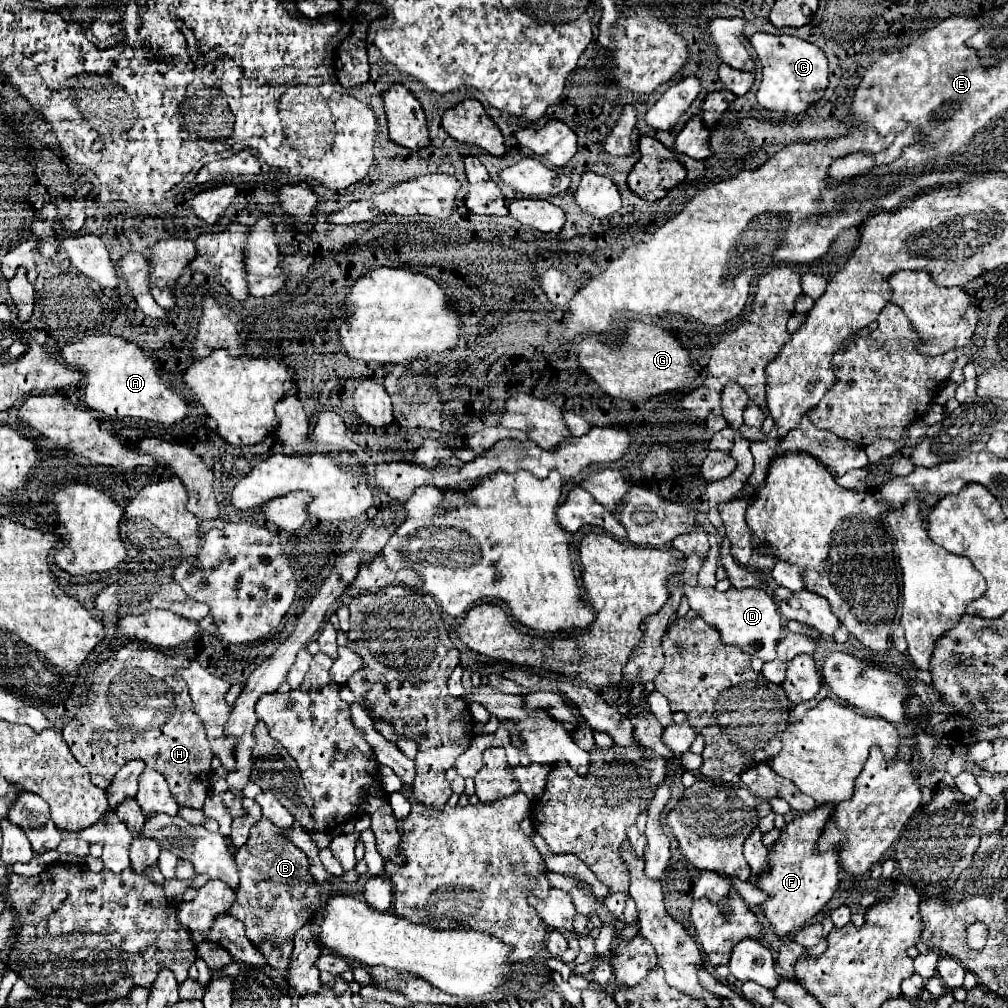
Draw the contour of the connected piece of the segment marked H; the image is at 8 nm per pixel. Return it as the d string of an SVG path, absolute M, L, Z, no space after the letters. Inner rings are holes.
M130 642L116 650L108 660L96 664L96 678L90 678L90 686L118 686L118 694L96 694L78 708L78 712L68 720L62 728L62 738L70 746L74 758L90 770L90 778L96 786L106 790L114 778L114 774L130 760L142 758L150 768L156 768L170 784L170 790L180 806L202 808L204 798L208 796L208 780L210 780L210 760L212 750L206 740L206 730L198 722L192 700L186 690L186 682L178 676L182 666L188 666L190 660L186 656L170 656L158 652L144 642Z

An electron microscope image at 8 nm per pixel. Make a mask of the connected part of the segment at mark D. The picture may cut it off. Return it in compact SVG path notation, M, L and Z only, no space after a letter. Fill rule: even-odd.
M684 584L684 598L688 598L690 608L714 630L718 630L722 644L736 646L744 654L752 658L760 658L764 662L774 660L774 646L782 636L782 618L774 600L762 588L730 588L726 592L718 592L714 588L688 586Z

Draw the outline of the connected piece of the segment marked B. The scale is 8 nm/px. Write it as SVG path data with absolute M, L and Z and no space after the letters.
M262 818L250 828L250 838L238 848L234 860L238 864L240 886L230 914L244 922L246 936L264 954L266 962L286 974L286 962L294 946L294 934L320 906L316 880L308 872L308 858L282 834L282 830Z

